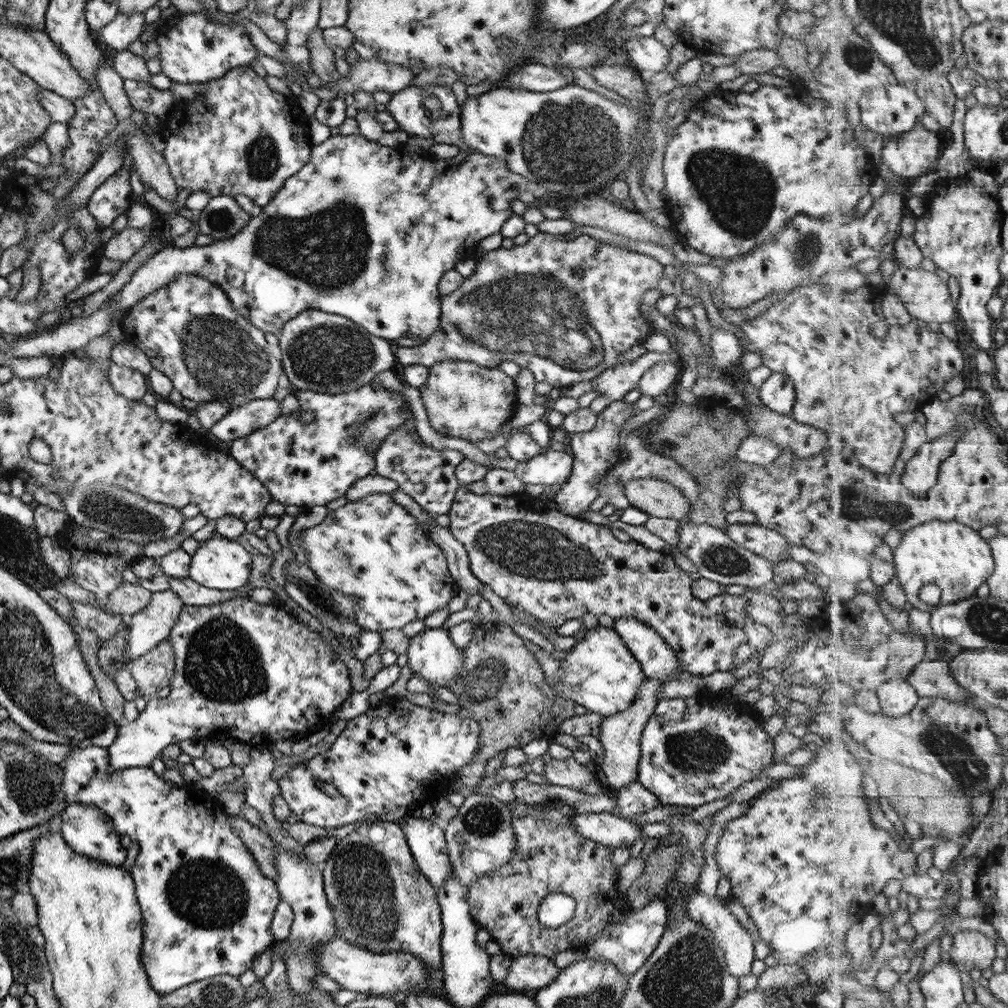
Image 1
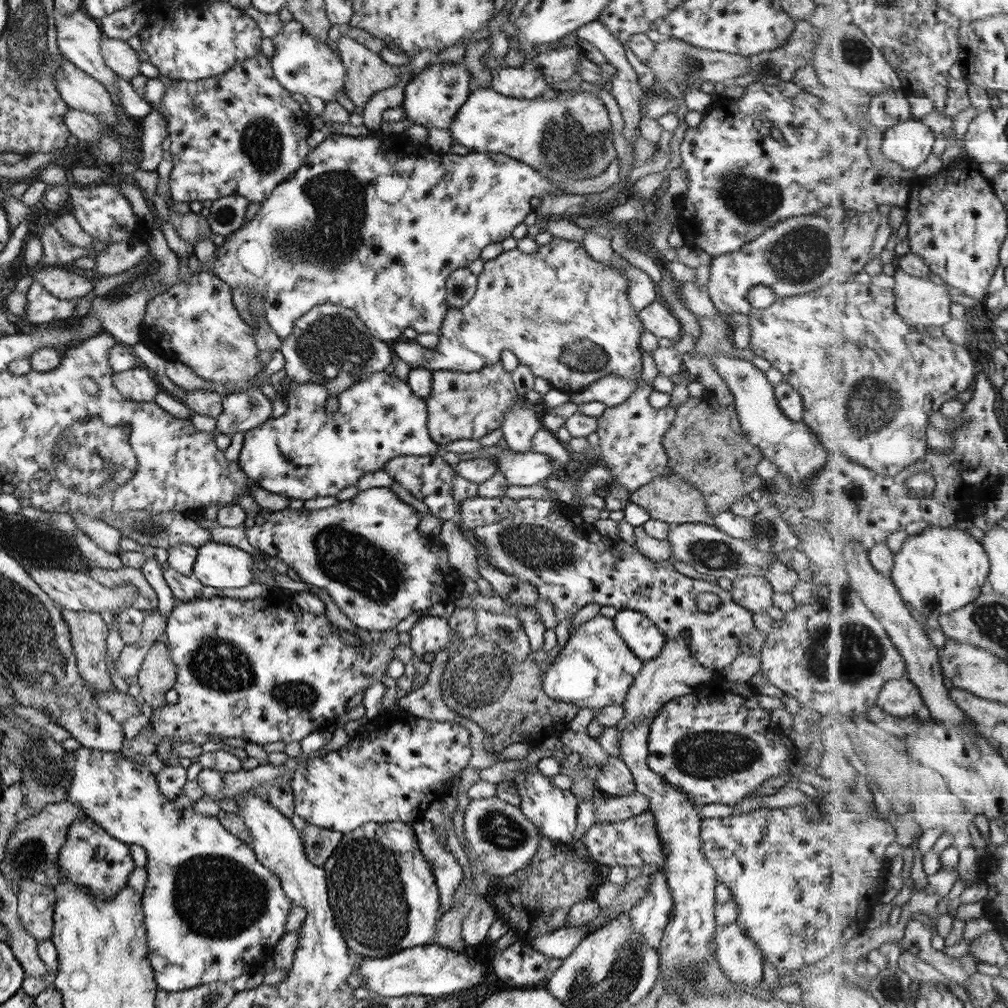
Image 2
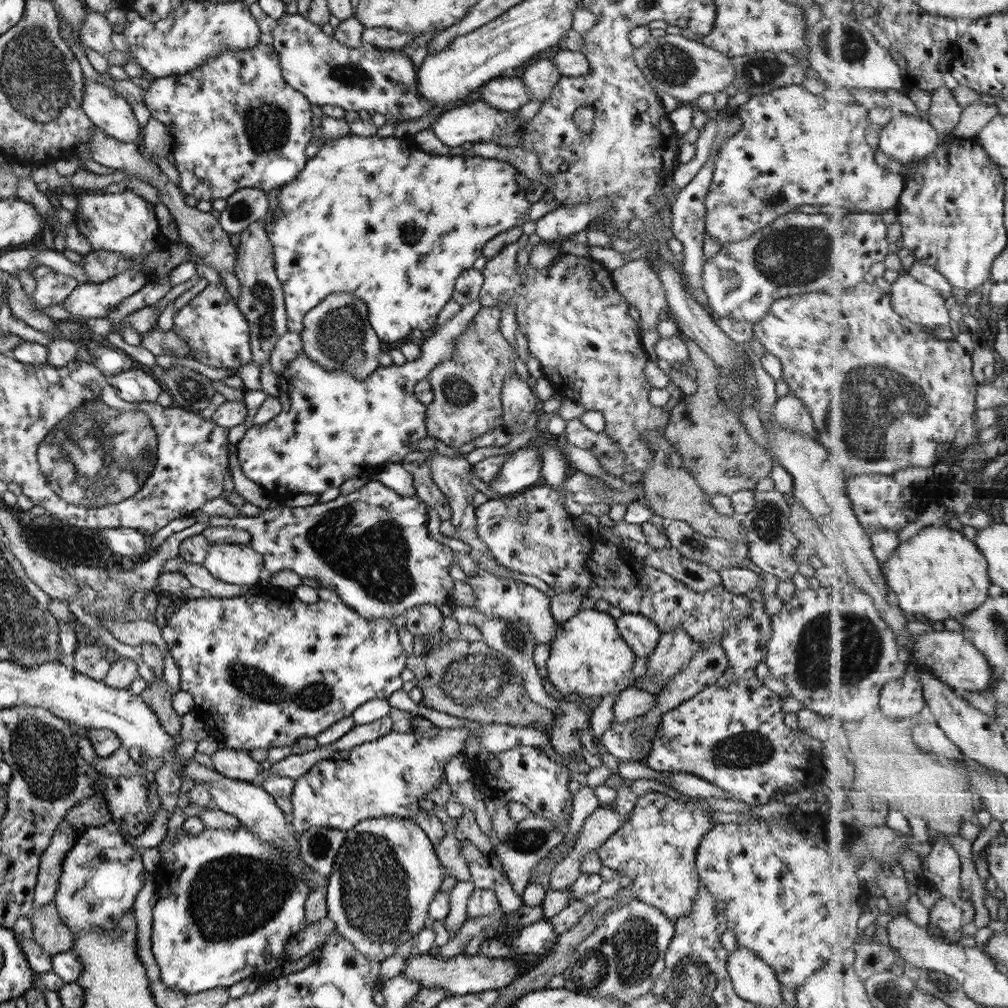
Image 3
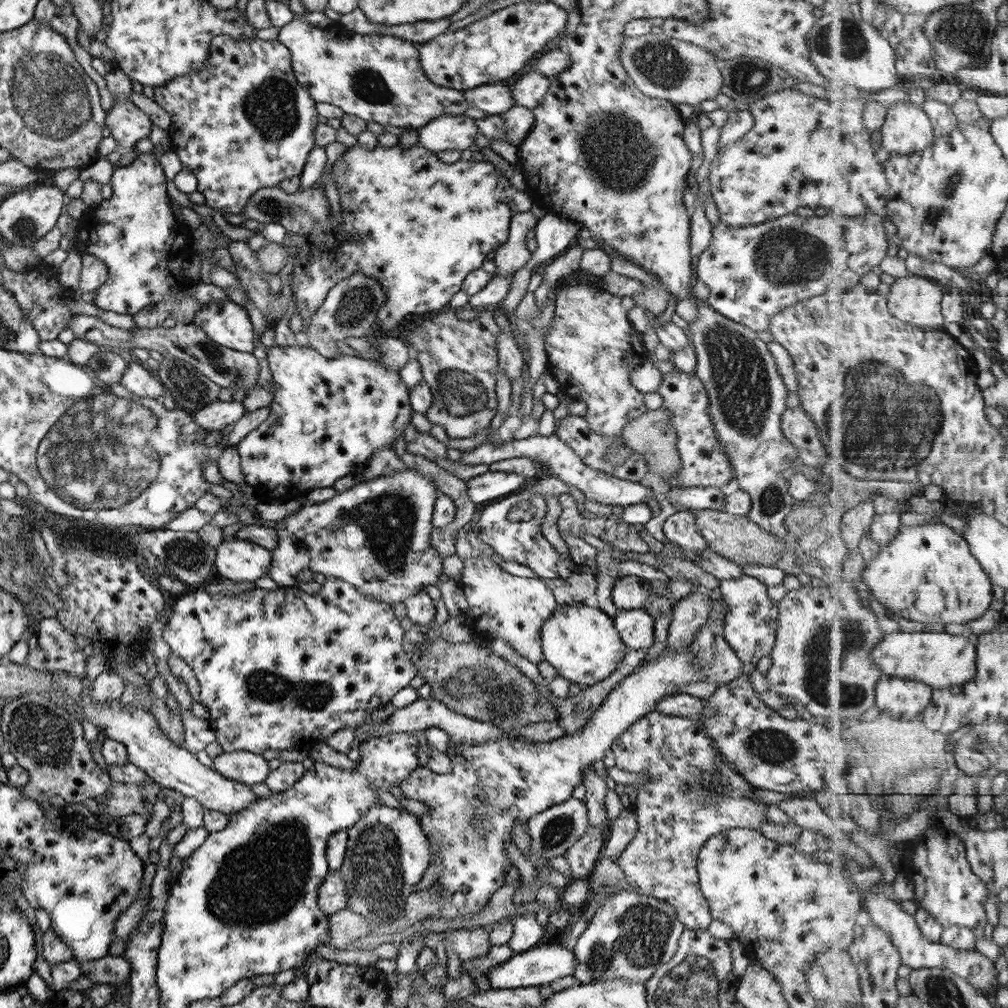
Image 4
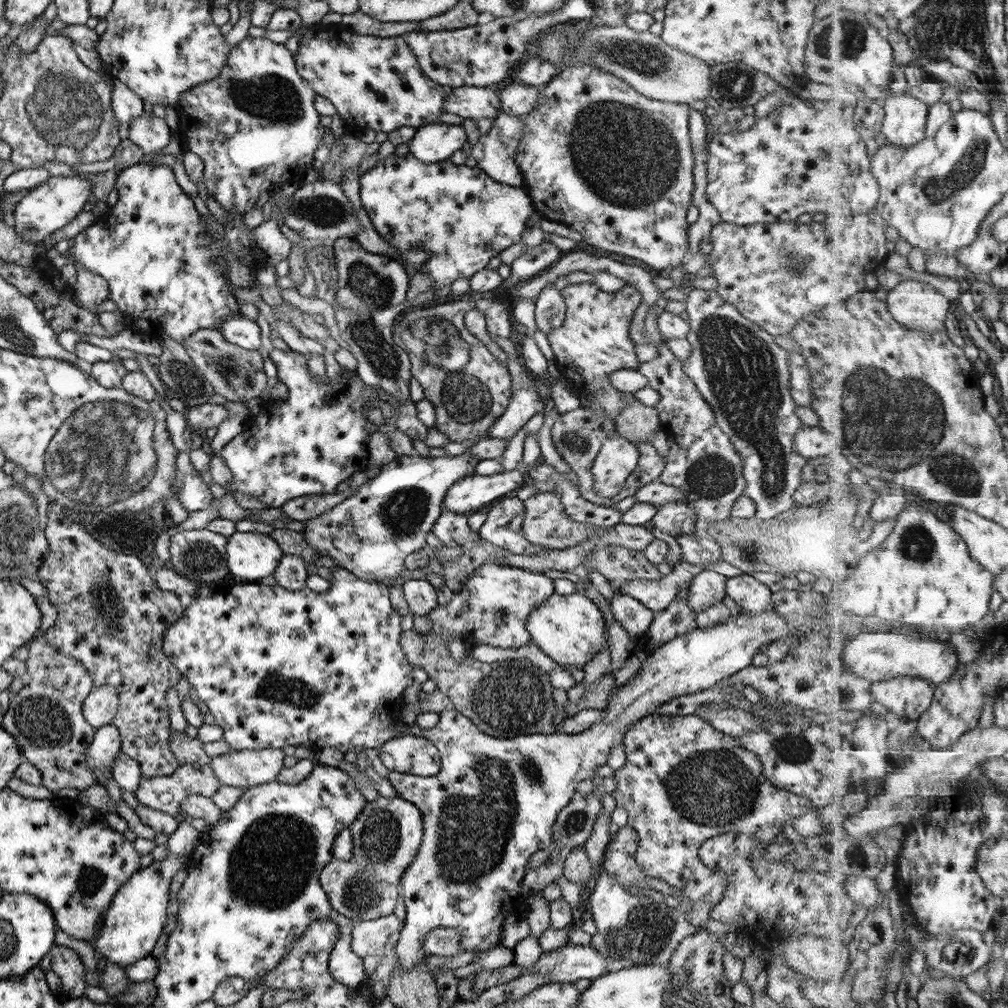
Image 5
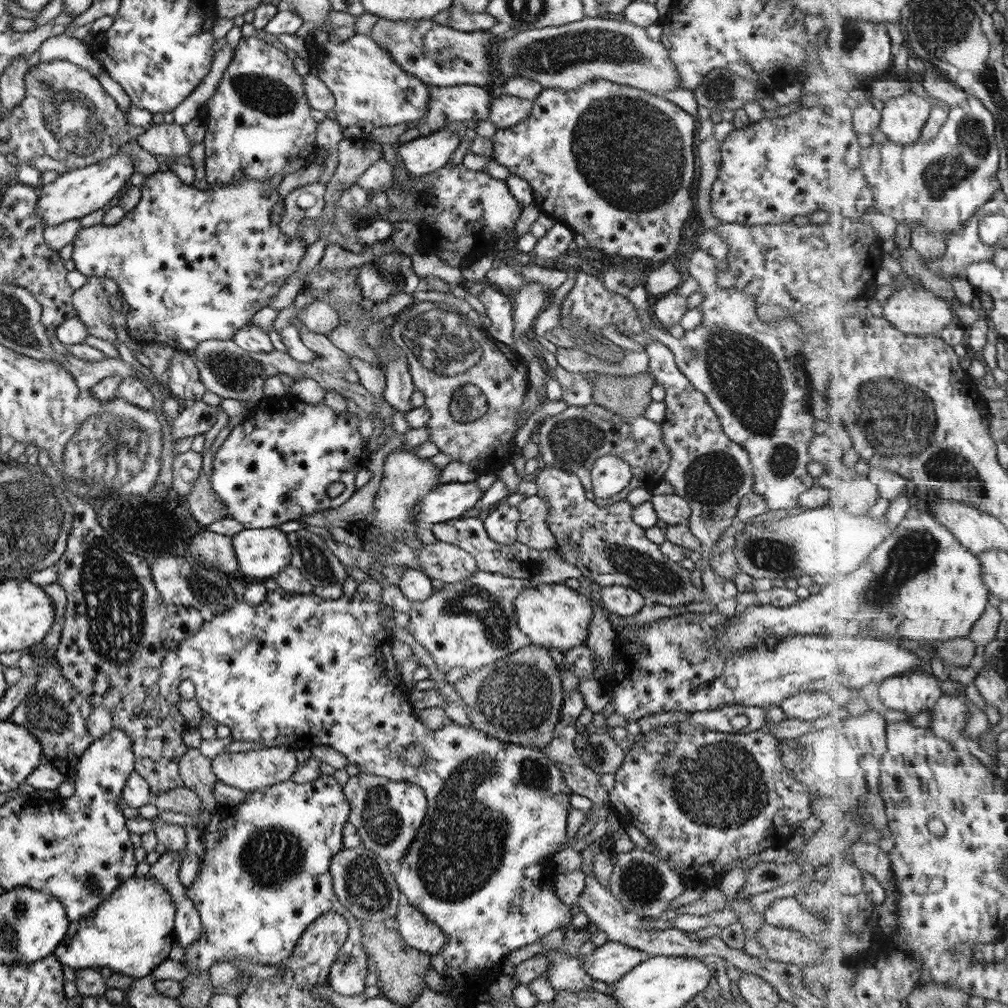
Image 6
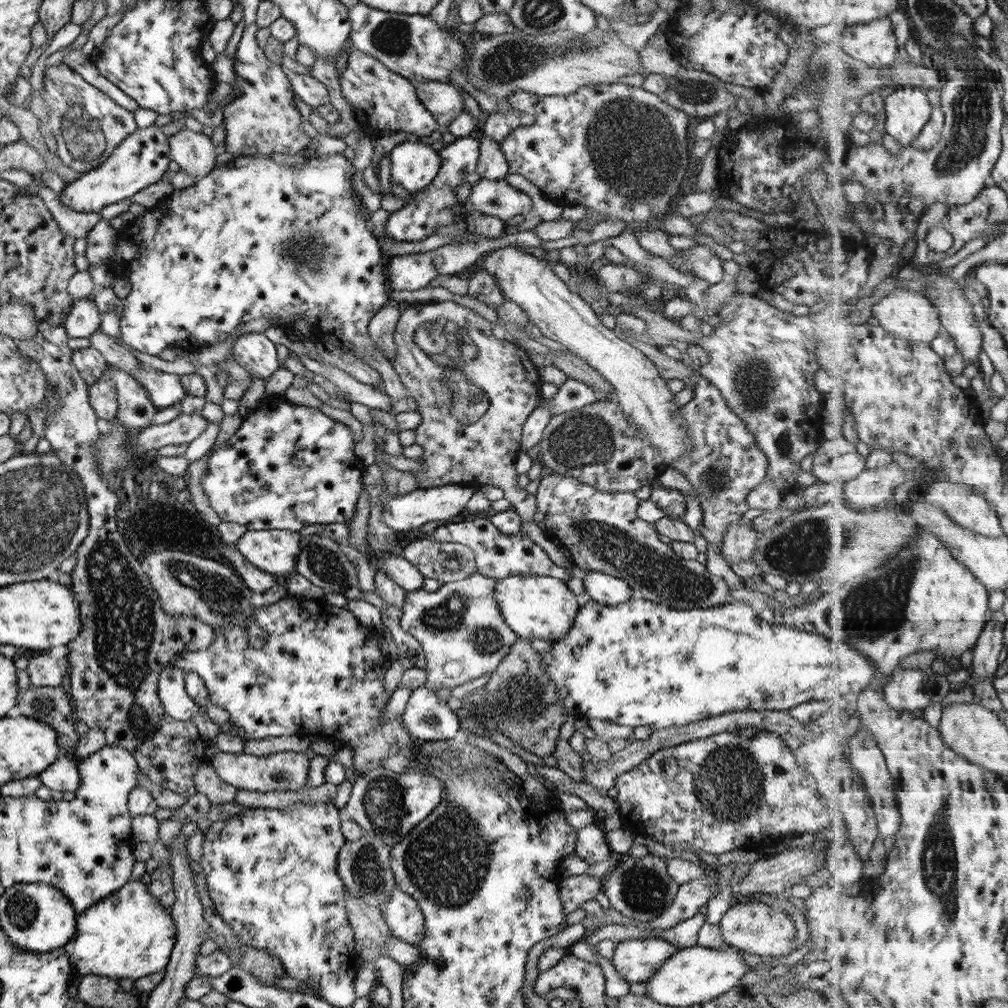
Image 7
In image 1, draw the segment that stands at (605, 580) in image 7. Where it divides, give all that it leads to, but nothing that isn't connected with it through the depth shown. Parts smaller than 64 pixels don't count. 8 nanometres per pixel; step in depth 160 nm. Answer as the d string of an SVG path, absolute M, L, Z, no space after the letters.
M620 617L613 622L613 629L641 665L644 677L663 681L680 670L672 649L647 625L630 617Z

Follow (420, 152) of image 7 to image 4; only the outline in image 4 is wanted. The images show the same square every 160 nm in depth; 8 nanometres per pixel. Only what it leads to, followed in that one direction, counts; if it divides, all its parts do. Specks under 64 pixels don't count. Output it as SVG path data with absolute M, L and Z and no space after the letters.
M446 115L430 120L417 130L417 141L421 148L431 152L472 149L478 134L475 119L464 115Z

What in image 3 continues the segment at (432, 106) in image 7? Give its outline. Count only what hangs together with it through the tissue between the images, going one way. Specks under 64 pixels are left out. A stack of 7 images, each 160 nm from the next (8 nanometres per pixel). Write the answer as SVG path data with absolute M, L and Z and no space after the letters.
M499 76L483 85L479 100L493 108L515 112L530 100L530 94L519 77Z

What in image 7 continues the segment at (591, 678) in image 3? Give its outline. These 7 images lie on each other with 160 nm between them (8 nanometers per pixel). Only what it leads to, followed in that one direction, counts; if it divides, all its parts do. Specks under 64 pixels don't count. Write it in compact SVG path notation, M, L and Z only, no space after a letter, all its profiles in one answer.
M514 574L498 579L495 583L494 599L503 622L515 636L549 642L567 635L581 603L578 596L562 580L528 574Z

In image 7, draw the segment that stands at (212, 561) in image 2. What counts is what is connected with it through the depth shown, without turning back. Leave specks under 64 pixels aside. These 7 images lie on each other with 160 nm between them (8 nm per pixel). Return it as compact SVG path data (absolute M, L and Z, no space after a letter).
M245 531L234 547L249 564L269 574L289 573L299 554L297 531Z

